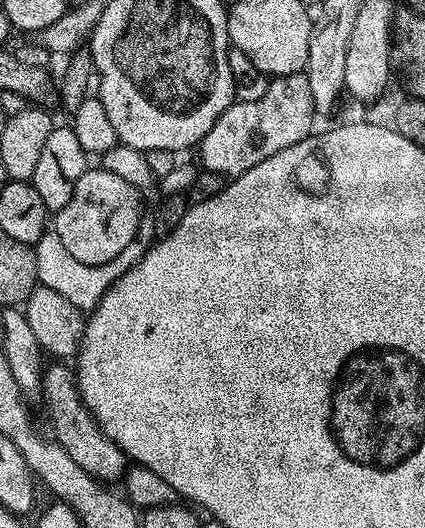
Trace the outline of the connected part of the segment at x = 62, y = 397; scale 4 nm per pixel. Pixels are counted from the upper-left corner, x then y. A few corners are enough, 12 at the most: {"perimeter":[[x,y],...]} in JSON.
{"perimeter":[[66,363],[43,373],[50,435],[97,482],[127,473],[127,455],[83,405]]}

